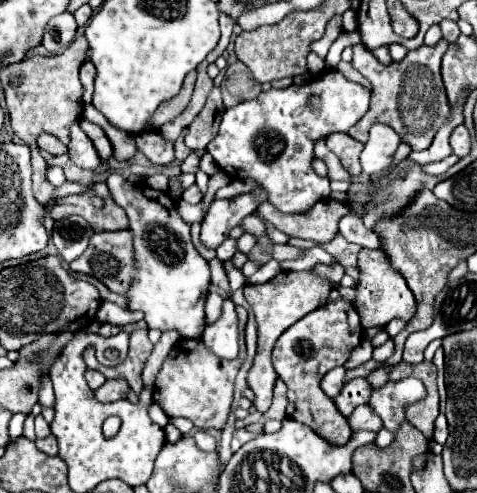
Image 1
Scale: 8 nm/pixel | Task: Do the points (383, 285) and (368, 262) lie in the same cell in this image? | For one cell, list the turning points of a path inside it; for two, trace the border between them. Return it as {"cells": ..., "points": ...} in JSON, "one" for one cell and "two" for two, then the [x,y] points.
{"cells":"one","points":[[375,274]]}

